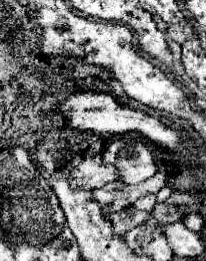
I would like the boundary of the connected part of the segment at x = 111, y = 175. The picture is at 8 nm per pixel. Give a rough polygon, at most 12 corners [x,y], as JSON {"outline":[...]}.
{"outline":[[85,157],[67,173],[71,189],[93,191],[117,179],[113,165]]}

